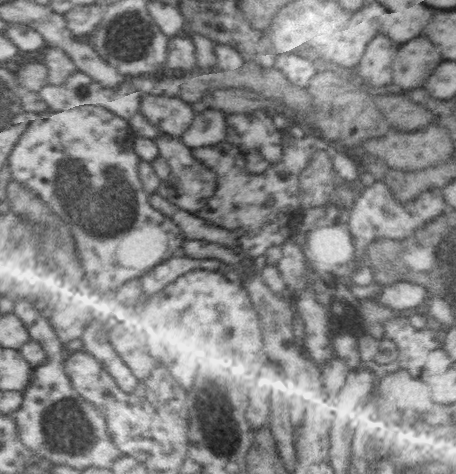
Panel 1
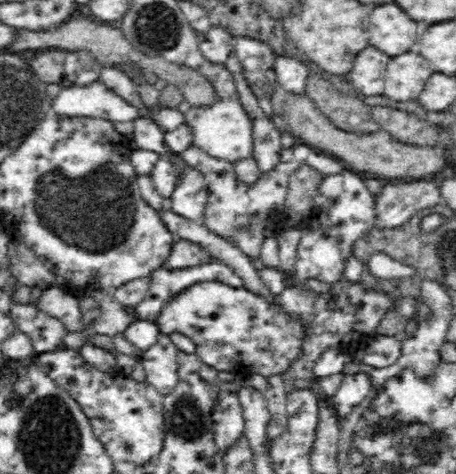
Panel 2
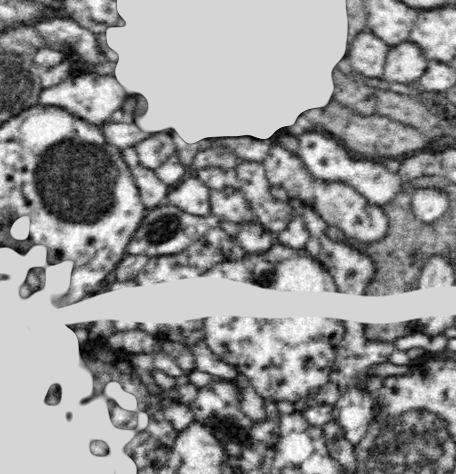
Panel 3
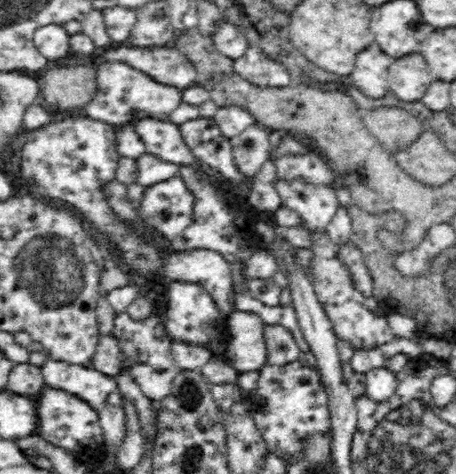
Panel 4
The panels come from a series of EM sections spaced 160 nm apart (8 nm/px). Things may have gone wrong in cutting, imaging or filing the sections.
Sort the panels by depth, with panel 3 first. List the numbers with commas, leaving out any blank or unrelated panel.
3, 2, 1, 4

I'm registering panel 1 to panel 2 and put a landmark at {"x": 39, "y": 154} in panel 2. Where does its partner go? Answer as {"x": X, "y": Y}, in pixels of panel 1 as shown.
{"x": 47, "y": 134}

